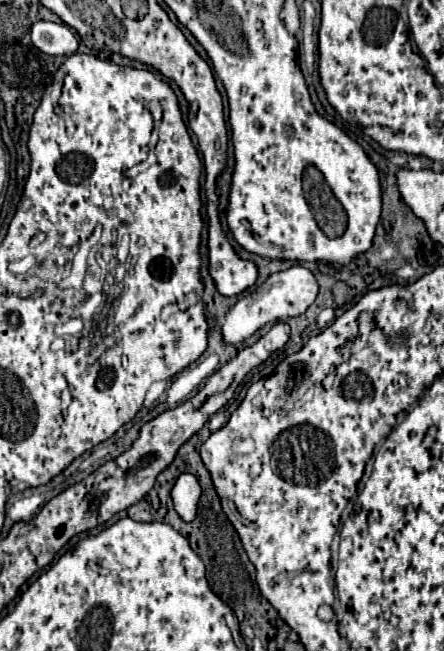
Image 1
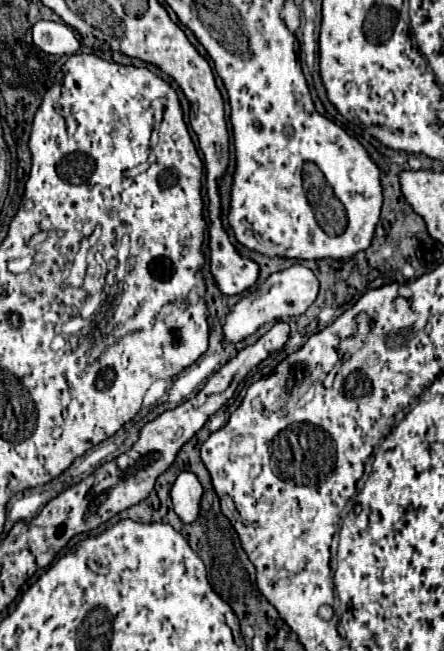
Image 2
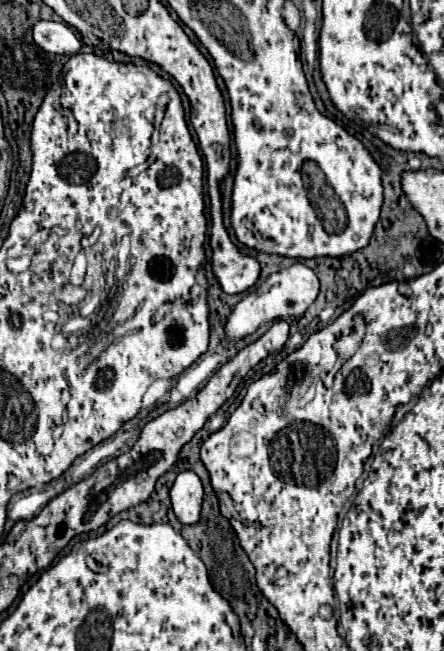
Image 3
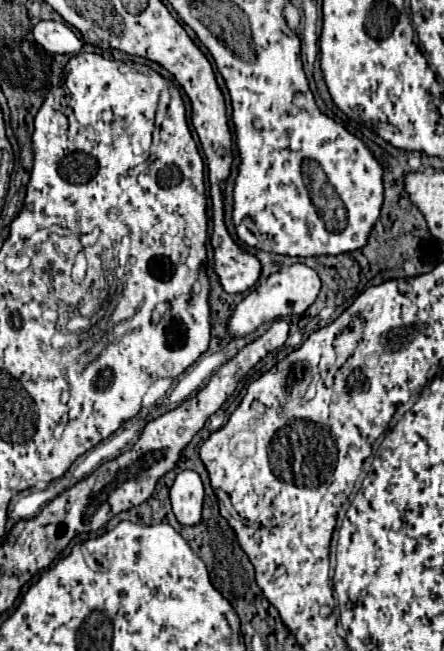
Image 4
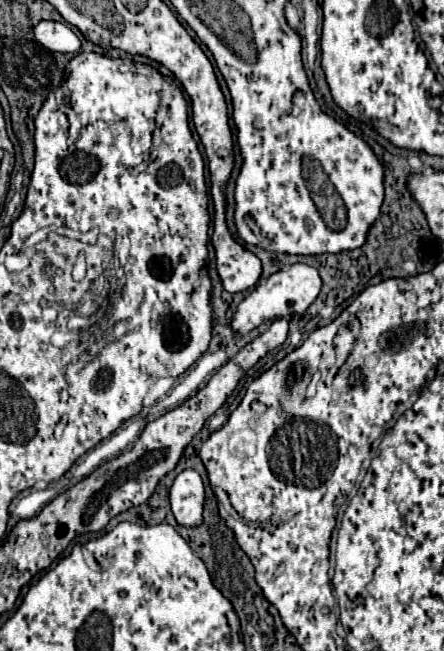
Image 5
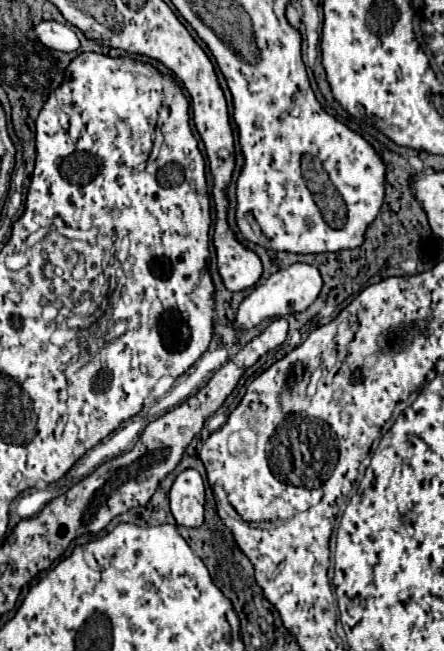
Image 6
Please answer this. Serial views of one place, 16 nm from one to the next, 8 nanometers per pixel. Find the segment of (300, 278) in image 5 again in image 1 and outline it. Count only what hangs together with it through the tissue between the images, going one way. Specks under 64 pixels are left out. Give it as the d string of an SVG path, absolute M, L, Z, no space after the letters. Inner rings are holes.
M294 264L288 270L268 276L268 280L256 288L256 294L250 292L248 296L240 298L236 302L236 306L226 314L226 320L222 324L224 342L238 344L238 342L250 338L264 324L274 324L274 322L304 314L308 310L308 306L316 300L316 294L318 294L318 280L302 264Z

